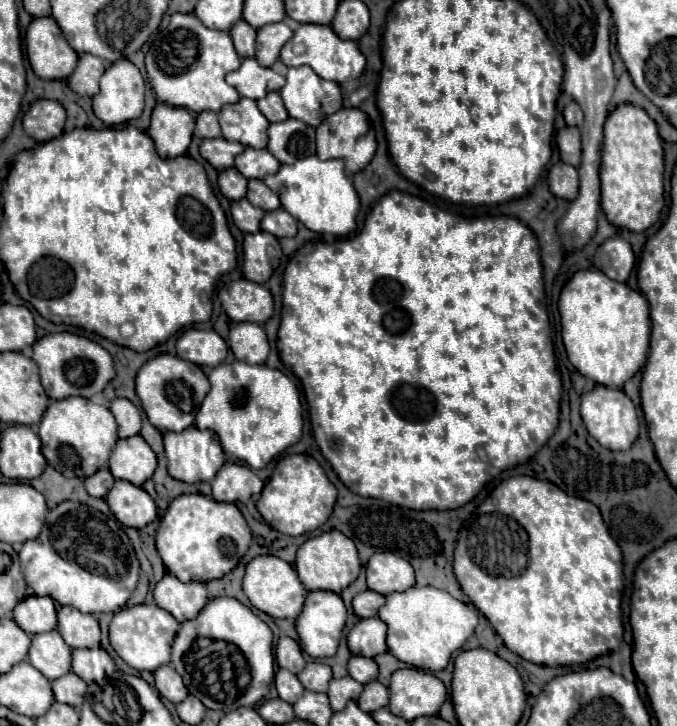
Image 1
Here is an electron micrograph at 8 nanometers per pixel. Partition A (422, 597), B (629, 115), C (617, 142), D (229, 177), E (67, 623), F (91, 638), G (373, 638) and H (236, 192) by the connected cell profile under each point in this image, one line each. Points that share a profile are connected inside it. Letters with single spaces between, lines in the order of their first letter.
A
B C
D H
E F
G

